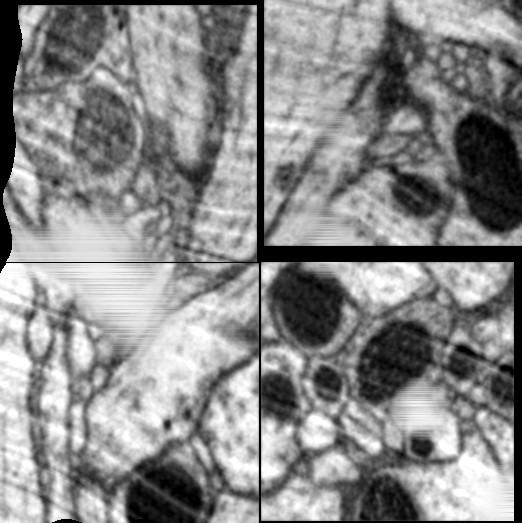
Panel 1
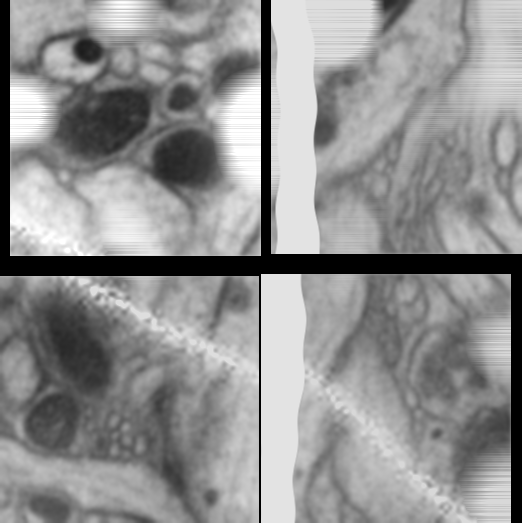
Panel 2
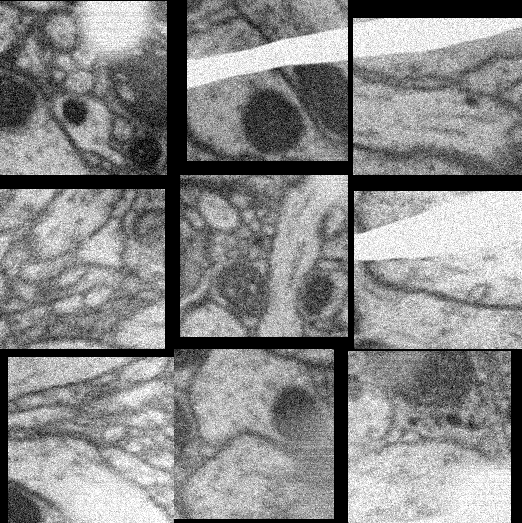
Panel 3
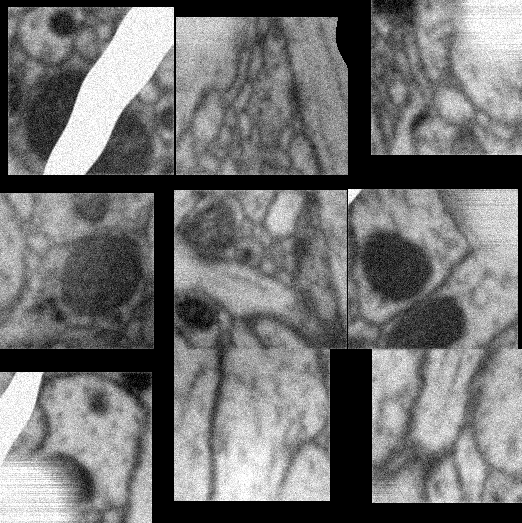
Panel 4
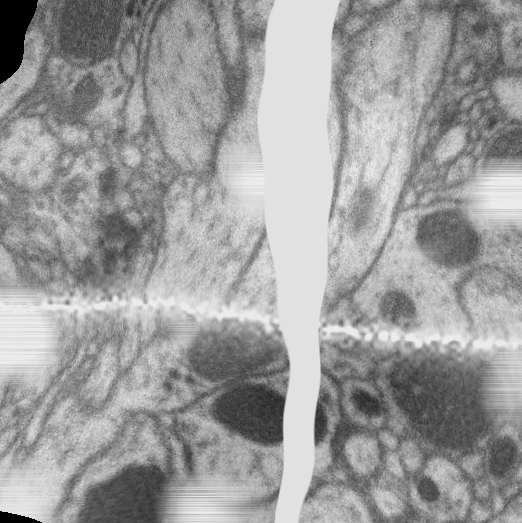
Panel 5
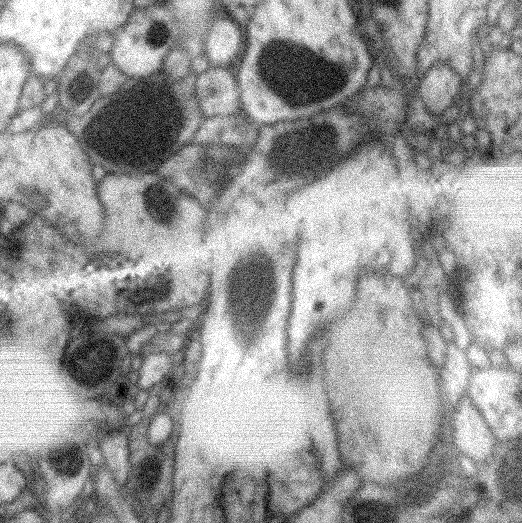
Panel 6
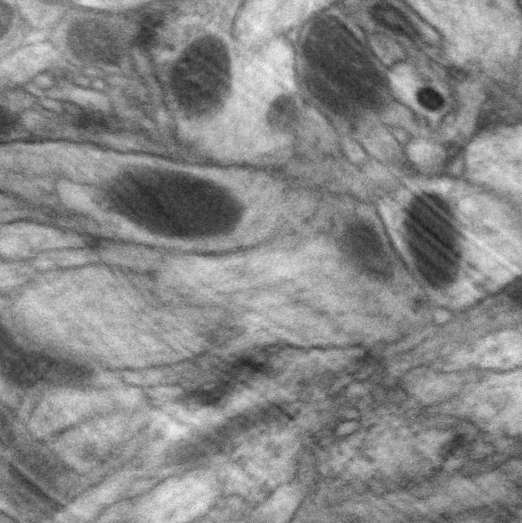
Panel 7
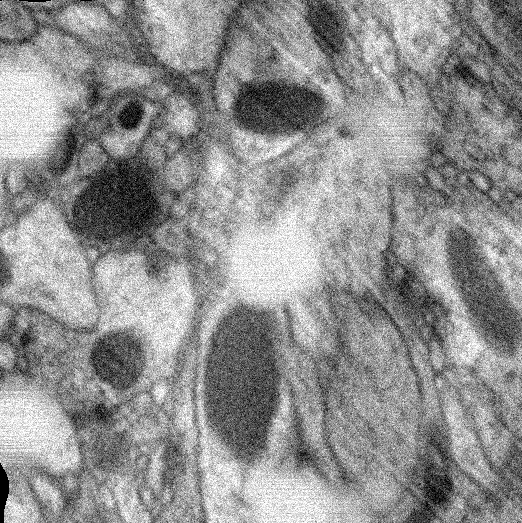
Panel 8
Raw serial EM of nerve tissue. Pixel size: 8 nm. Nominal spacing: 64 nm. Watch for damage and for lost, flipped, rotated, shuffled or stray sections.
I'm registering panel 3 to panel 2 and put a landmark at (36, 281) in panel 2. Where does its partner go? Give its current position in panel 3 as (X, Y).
(285, 499)

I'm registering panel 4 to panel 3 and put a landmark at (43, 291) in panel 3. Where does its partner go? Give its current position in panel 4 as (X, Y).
(409, 42)

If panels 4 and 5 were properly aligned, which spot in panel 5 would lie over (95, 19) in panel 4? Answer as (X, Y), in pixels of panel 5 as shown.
(396, 480)

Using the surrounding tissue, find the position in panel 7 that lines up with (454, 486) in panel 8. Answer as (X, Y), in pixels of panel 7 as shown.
(24, 390)

